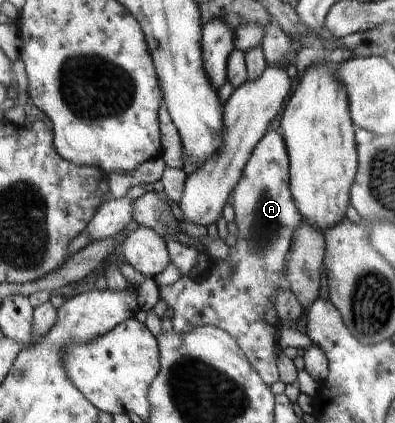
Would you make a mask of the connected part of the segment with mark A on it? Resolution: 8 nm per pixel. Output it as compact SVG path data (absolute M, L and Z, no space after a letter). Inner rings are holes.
M268 128L263 139L256 144L254 151L250 154L242 170L242 177L236 184L235 191L232 192L233 221L236 223L238 232L235 235L237 237L235 245L229 247L228 261L213 261L212 269L204 278L196 281L182 276L173 285L158 286L160 301L165 301L167 309L172 309L170 321L176 333L190 333L193 329L198 329L203 325L216 326L227 331L243 348L256 373L259 373L268 385L278 381L276 341L274 341L274 333L278 329L278 315L274 309L274 295L277 300L278 281L280 281L280 277L284 279L284 269L287 269L284 255L288 253L288 249L291 249L295 231L303 220L300 210L296 207L296 202L292 199L290 165L287 145L284 145L283 136L274 129ZM232 295L236 295L234 305L238 301L242 301L242 305L246 305L244 307L246 311L242 311L242 307L238 307L238 305L234 309L230 309Z

